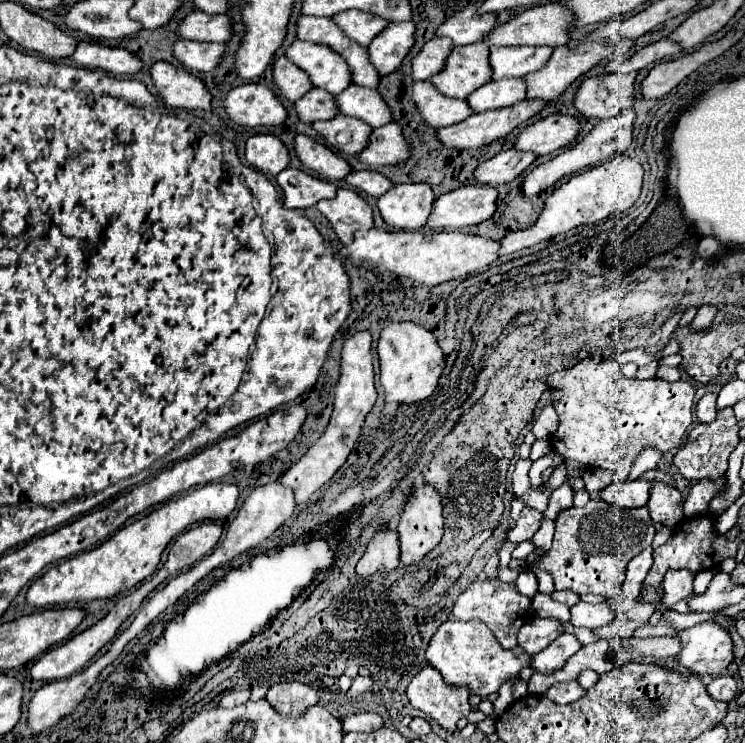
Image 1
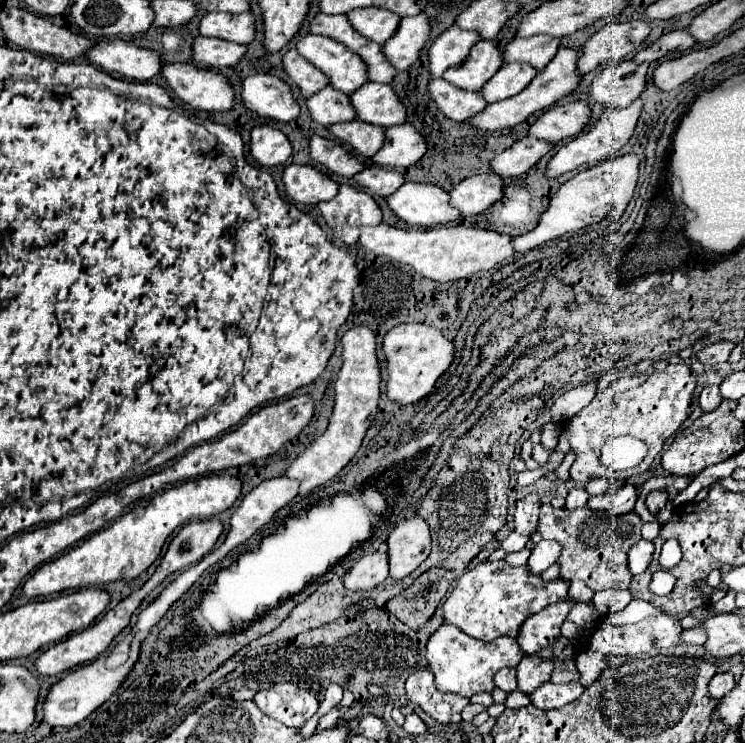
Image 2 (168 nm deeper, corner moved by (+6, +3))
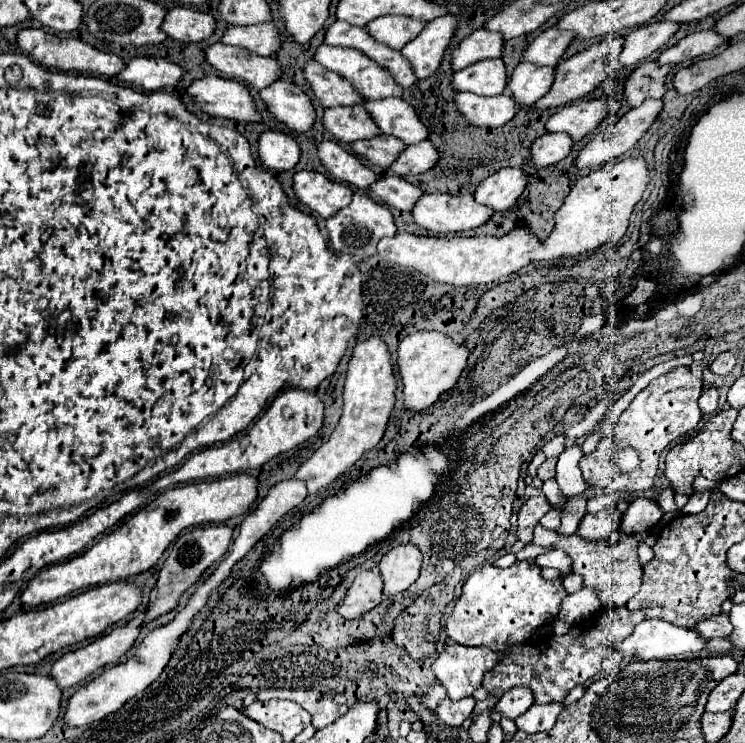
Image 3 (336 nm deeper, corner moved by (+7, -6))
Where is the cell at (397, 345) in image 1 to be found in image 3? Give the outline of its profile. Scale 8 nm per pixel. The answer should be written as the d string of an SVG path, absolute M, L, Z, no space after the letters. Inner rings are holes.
M415 332L405 336L397 348L397 366L403 382L403 406L409 410L423 410L431 406L443 392L451 390L467 366L469 350L463 344L453 344L453 340L441 332Z

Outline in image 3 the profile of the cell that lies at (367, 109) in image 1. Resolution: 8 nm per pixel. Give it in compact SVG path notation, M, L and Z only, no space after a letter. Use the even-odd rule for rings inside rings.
M383 98L365 102L363 108L369 112L369 116L383 134L393 134L405 144L417 144L427 138L425 126L419 122L415 110L405 104L403 98Z

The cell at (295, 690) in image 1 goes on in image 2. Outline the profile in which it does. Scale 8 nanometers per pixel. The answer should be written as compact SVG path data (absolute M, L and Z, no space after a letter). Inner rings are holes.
M280 683L254 697L258 709L288 727L302 727L316 711L318 701L312 693L292 683Z

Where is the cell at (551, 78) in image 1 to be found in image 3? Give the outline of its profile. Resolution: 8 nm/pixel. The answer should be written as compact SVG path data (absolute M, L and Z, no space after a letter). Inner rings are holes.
M651 22L645 26L639 26L623 36L623 50L619 56L621 66L633 66L643 60L647 60L653 52L663 48L667 40L677 32L679 24L675 22Z

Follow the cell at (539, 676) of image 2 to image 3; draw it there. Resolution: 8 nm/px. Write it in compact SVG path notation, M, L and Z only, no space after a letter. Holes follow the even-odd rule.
M515 686L501 696L501 700L497 702L497 710L503 716L509 716L515 720L519 714L529 710L531 704L533 704L533 692L525 686Z

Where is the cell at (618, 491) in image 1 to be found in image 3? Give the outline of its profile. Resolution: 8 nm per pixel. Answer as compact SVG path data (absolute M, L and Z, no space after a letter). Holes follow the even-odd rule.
M607 508L597 514L585 514L577 532L587 540L607 540L611 532L615 532L615 536L619 534L621 518L623 512L617 508Z

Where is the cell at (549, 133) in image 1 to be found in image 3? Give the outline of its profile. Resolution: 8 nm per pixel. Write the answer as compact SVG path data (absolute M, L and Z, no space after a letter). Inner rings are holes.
M597 98L597 100L581 100L571 106L563 106L557 110L547 122L547 132L567 132L575 142L587 136L591 130L597 128L597 124L611 112L619 110L619 102L613 98Z

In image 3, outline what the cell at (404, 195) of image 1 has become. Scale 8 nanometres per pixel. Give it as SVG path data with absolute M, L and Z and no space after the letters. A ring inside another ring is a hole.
M423 194L411 208L417 226L431 234L453 234L485 224L493 210L477 204L471 194Z

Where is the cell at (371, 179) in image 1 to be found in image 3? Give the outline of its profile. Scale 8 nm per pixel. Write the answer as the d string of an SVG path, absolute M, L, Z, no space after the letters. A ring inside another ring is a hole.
M383 176L377 182L369 186L369 192L381 200L383 204L397 208L397 210L411 210L411 206L417 202L417 198L423 194L417 186L409 184L407 180L399 176Z

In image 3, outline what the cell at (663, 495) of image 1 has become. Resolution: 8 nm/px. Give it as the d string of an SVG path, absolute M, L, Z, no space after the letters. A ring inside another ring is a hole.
M635 498L623 514L621 528L625 534L641 534L651 530L663 516L661 506L649 498Z

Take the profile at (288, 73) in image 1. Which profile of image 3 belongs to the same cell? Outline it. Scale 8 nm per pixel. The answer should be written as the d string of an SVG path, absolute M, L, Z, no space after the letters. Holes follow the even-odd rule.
M309 60L303 68L303 76L307 84L311 86L311 92L323 106L349 106L349 104L363 104L363 100L353 92L353 86L317 64L315 60Z

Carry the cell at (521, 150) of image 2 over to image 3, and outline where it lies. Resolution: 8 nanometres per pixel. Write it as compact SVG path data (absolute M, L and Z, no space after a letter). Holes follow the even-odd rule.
M543 134L531 144L529 158L525 160L525 164L533 170L553 166L571 152L571 146L573 140L569 140L569 136L565 134Z

